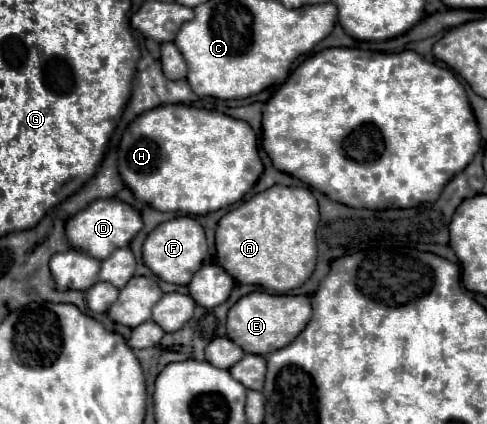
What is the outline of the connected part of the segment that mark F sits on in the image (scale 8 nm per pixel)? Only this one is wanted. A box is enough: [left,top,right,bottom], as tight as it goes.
[144,217,206,285]

